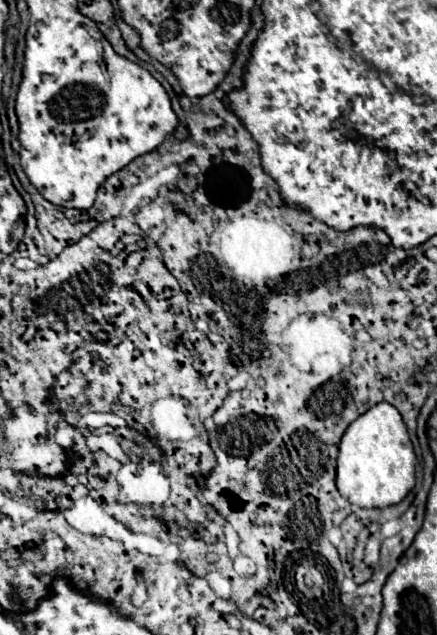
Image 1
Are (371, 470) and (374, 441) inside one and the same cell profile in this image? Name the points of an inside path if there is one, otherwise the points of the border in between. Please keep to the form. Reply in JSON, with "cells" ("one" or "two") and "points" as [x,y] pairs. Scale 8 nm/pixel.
{"cells":"one","points":[[375,456]]}

